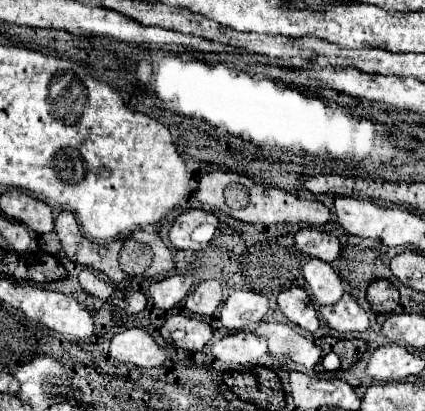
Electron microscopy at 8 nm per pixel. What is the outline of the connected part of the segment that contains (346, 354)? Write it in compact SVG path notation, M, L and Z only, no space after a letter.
M319 337L319 339L315 339L315 343L323 349L323 353L329 353L329 351L337 353L337 357L341 361L341 371L349 369L365 353L365 341L361 341L361 339L341 341L335 337Z

